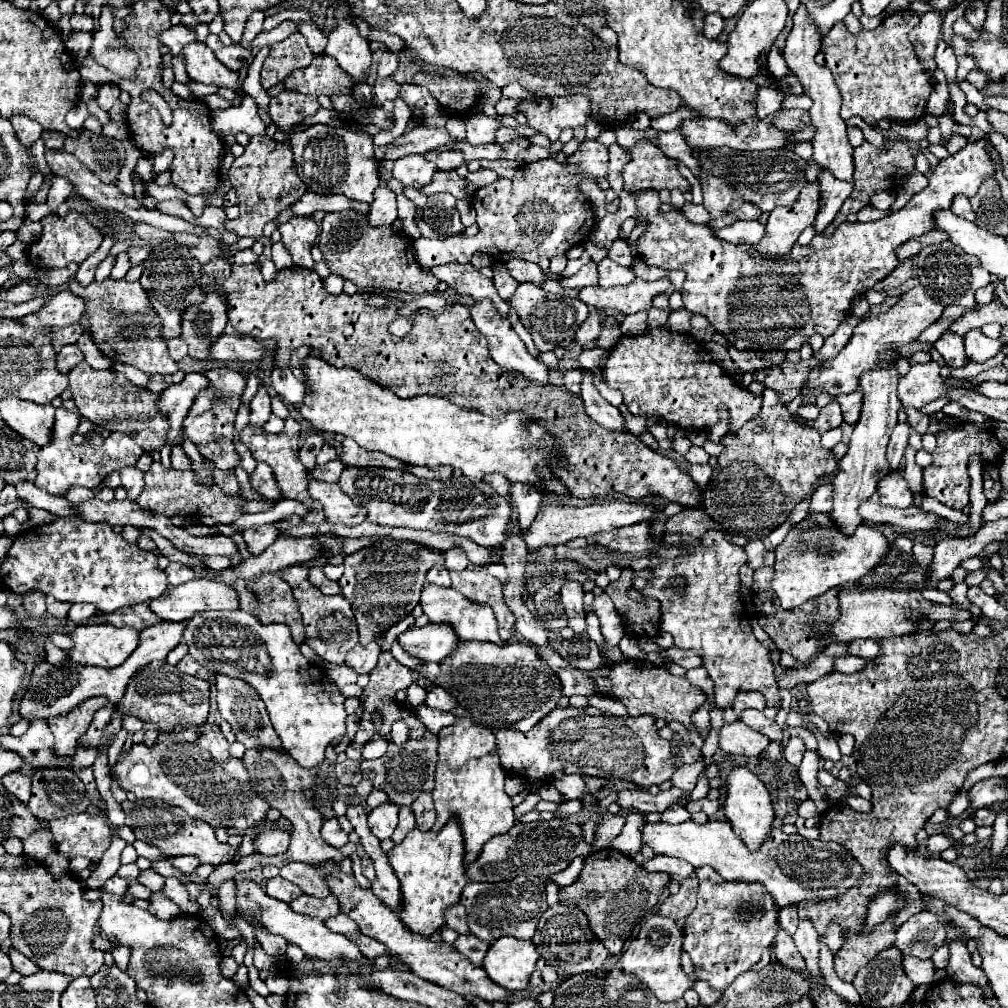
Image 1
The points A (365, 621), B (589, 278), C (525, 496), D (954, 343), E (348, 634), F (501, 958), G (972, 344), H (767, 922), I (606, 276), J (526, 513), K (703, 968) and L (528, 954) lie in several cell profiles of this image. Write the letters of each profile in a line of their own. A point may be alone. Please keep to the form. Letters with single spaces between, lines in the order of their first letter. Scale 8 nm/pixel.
A
B
C J
D
E
F L
G
H K
I

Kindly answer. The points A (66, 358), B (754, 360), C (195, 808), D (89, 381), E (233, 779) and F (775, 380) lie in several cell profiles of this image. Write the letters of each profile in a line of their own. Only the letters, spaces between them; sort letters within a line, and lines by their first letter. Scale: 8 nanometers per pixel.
A
B
C E
D
F

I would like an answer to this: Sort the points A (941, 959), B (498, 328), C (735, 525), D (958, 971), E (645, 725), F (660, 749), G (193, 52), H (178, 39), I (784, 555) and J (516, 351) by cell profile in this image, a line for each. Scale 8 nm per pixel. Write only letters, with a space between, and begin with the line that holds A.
A
B J
C
D
E F
G
H
I

